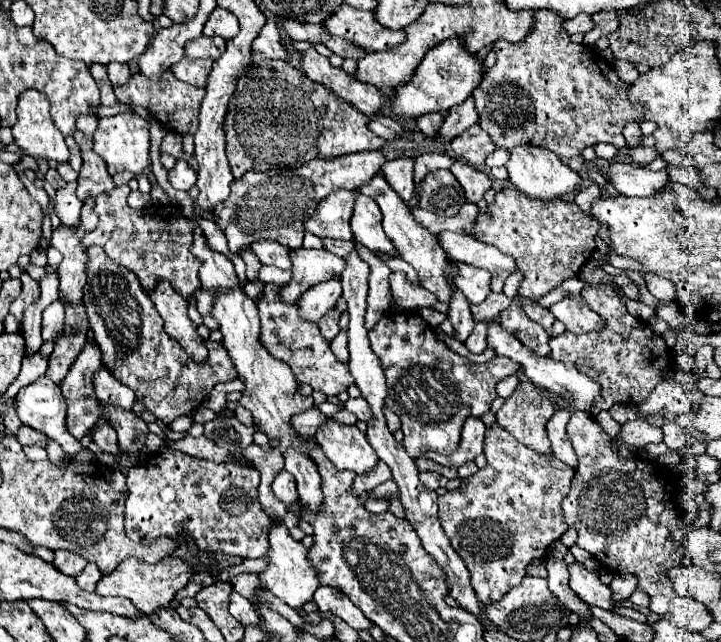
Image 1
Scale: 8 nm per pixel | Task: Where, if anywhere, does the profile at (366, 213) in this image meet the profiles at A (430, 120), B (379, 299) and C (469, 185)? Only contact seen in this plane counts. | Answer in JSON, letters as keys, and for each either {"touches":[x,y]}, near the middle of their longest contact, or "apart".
{"A":"apart","B":{"touches":[365,246]},"C":"apart"}

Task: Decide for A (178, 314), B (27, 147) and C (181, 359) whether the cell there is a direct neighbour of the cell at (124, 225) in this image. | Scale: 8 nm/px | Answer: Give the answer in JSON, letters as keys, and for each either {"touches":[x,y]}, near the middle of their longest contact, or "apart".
{"A":{"touches":[171,286]},"B":"apart","C":{"touches":[120,265]}}

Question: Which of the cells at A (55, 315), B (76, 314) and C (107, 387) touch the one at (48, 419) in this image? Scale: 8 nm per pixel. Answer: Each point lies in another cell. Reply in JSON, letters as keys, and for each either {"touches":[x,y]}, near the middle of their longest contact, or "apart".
{"A":"apart","B":{"touches":[51,380]},"C":"apart"}

